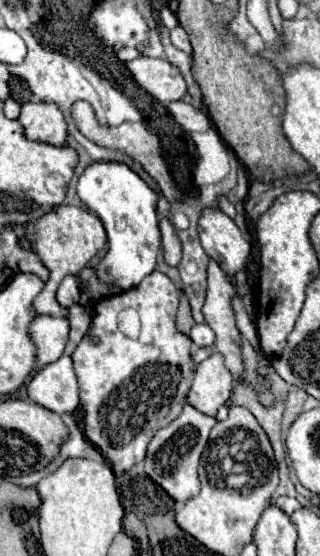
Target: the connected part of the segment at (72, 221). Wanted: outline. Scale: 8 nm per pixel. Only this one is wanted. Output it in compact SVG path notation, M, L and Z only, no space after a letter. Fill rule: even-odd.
M58 205L50 213L42 215L38 221L24 225L22 235L32 245L32 251L40 257L42 265L50 271L50 277L48 277L44 289L34 299L36 315L68 317L68 309L60 306L60 303L56 301L56 289L68 273L80 273L86 267L86 263L96 255L96 251L104 249L104 229L102 229L100 219L96 219L96 215L92 215L90 211L84 211L80 207Z

